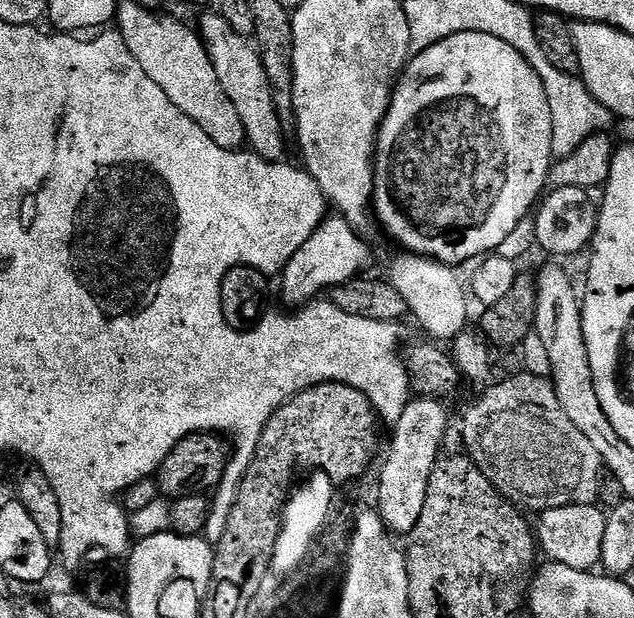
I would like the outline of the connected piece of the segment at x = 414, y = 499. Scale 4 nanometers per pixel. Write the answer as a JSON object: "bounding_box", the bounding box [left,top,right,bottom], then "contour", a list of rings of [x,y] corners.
{"bounding_box":[377,396,449,536],"contour":[[[428,396],[414,397],[392,427],[393,439],[388,439],[389,452],[379,476],[377,488],[377,511],[384,524],[397,536],[407,536],[423,514],[423,504],[427,504],[427,488],[431,472],[437,459],[442,457],[441,445],[449,430],[449,414],[444,401]]]}

